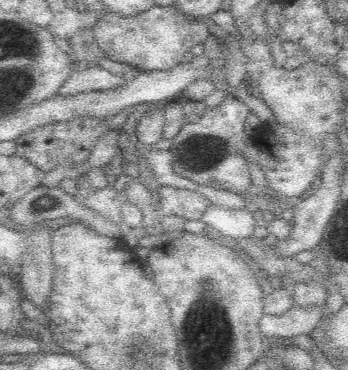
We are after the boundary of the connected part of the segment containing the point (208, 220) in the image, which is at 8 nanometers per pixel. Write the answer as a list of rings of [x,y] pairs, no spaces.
[[[209,204],[201,220],[205,226],[213,226],[225,236],[237,240],[253,235],[253,224],[258,224],[254,214],[245,208],[225,208],[217,204]]]

